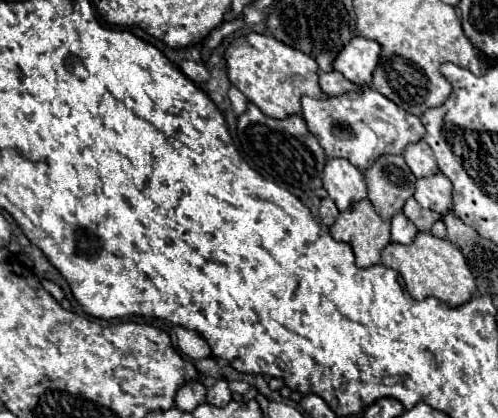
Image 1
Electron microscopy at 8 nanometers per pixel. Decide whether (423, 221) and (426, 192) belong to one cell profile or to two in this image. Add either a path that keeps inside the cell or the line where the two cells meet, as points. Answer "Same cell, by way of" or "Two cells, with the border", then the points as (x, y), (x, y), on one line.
Two cells, with the border (413, 197), (423, 208), (426, 208), (427, 210), (432, 210), (433, 212), (438, 212), (440, 215), (442, 215)

